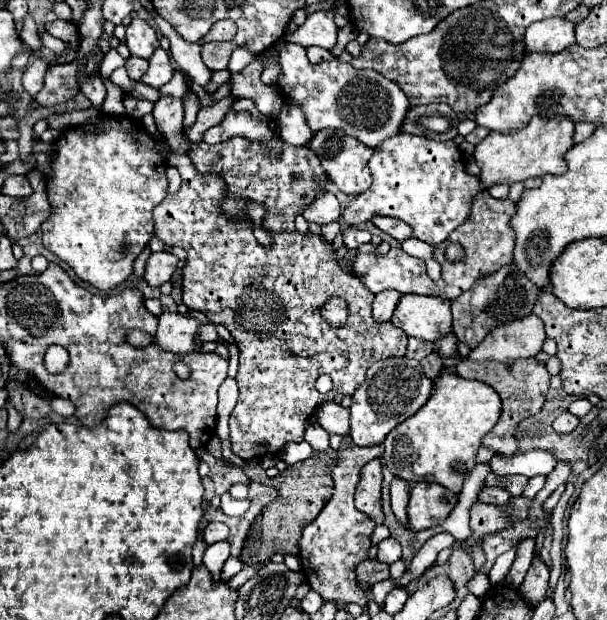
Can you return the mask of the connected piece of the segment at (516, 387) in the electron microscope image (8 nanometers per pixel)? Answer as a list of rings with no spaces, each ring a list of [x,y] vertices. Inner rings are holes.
[[[529,358],[529,360],[513,360],[513,362],[473,362],[473,360],[461,360],[455,368],[455,372],[461,378],[469,378],[469,380],[479,380],[487,386],[491,386],[503,402],[503,412],[501,418],[497,422],[497,426],[481,440],[483,446],[487,446],[489,450],[493,450],[495,454],[503,454],[503,456],[513,456],[519,446],[517,446],[517,438],[515,438],[515,430],[517,424],[533,414],[537,414],[547,398],[547,390],[549,390],[549,380],[551,374],[547,372],[545,364]]]

